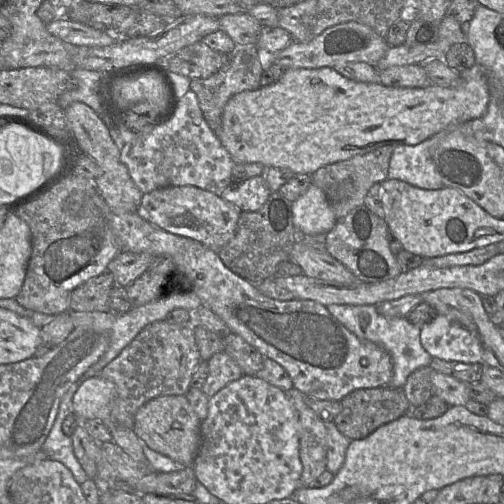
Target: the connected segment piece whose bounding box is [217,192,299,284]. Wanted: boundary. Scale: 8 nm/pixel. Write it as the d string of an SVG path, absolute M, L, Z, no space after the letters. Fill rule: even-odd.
M272 192L260 210L241 212L234 237L217 251L225 266L253 284L278 275L279 265L290 257L299 235L293 224L292 203Z

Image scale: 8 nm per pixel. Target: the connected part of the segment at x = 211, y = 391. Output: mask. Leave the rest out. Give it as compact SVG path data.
M225 351L215 353L209 360L209 375L201 388L204 394L212 397L227 384L242 377L243 371Z

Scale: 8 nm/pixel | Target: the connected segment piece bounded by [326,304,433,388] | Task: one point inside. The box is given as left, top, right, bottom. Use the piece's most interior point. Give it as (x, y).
(401, 339)

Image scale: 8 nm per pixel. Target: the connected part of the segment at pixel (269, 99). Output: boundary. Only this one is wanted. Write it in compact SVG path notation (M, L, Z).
M476 66L461 73L460 77L460 82L455 86L450 87L442 87L433 84L425 88L396 88L386 87L381 83L356 82L342 76L331 67L318 69L287 69L282 77L274 84L260 86L256 90L240 92L231 97L223 109L222 127L220 132L216 133L216 135L235 163L261 163L266 168L274 167L289 169L294 172L295 175L312 175L323 166L348 160L354 156L371 152L382 146L419 144L450 124L459 124L481 117L486 112L490 101L490 91L486 72L481 67Z

